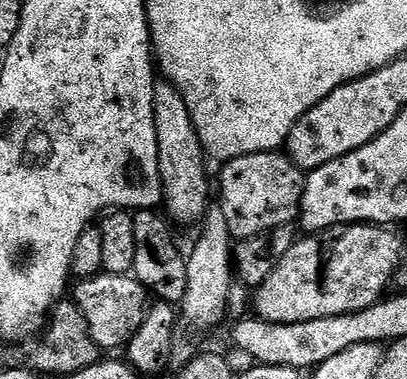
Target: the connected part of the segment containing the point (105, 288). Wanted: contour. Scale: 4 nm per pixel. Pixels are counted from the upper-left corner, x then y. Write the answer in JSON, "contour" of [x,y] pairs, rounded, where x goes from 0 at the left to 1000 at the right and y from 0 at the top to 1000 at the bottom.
{"contour":[[[256,715],[236,728],[194,736],[189,747],[177,760],[177,789],[189,802],[197,828],[206,828],[216,850],[216,871],[243,918],[253,923],[307,921],[334,881],[334,871],[344,871],[344,850],[359,834],[364,810],[359,757],[332,739],[327,726],[297,728]]]}

